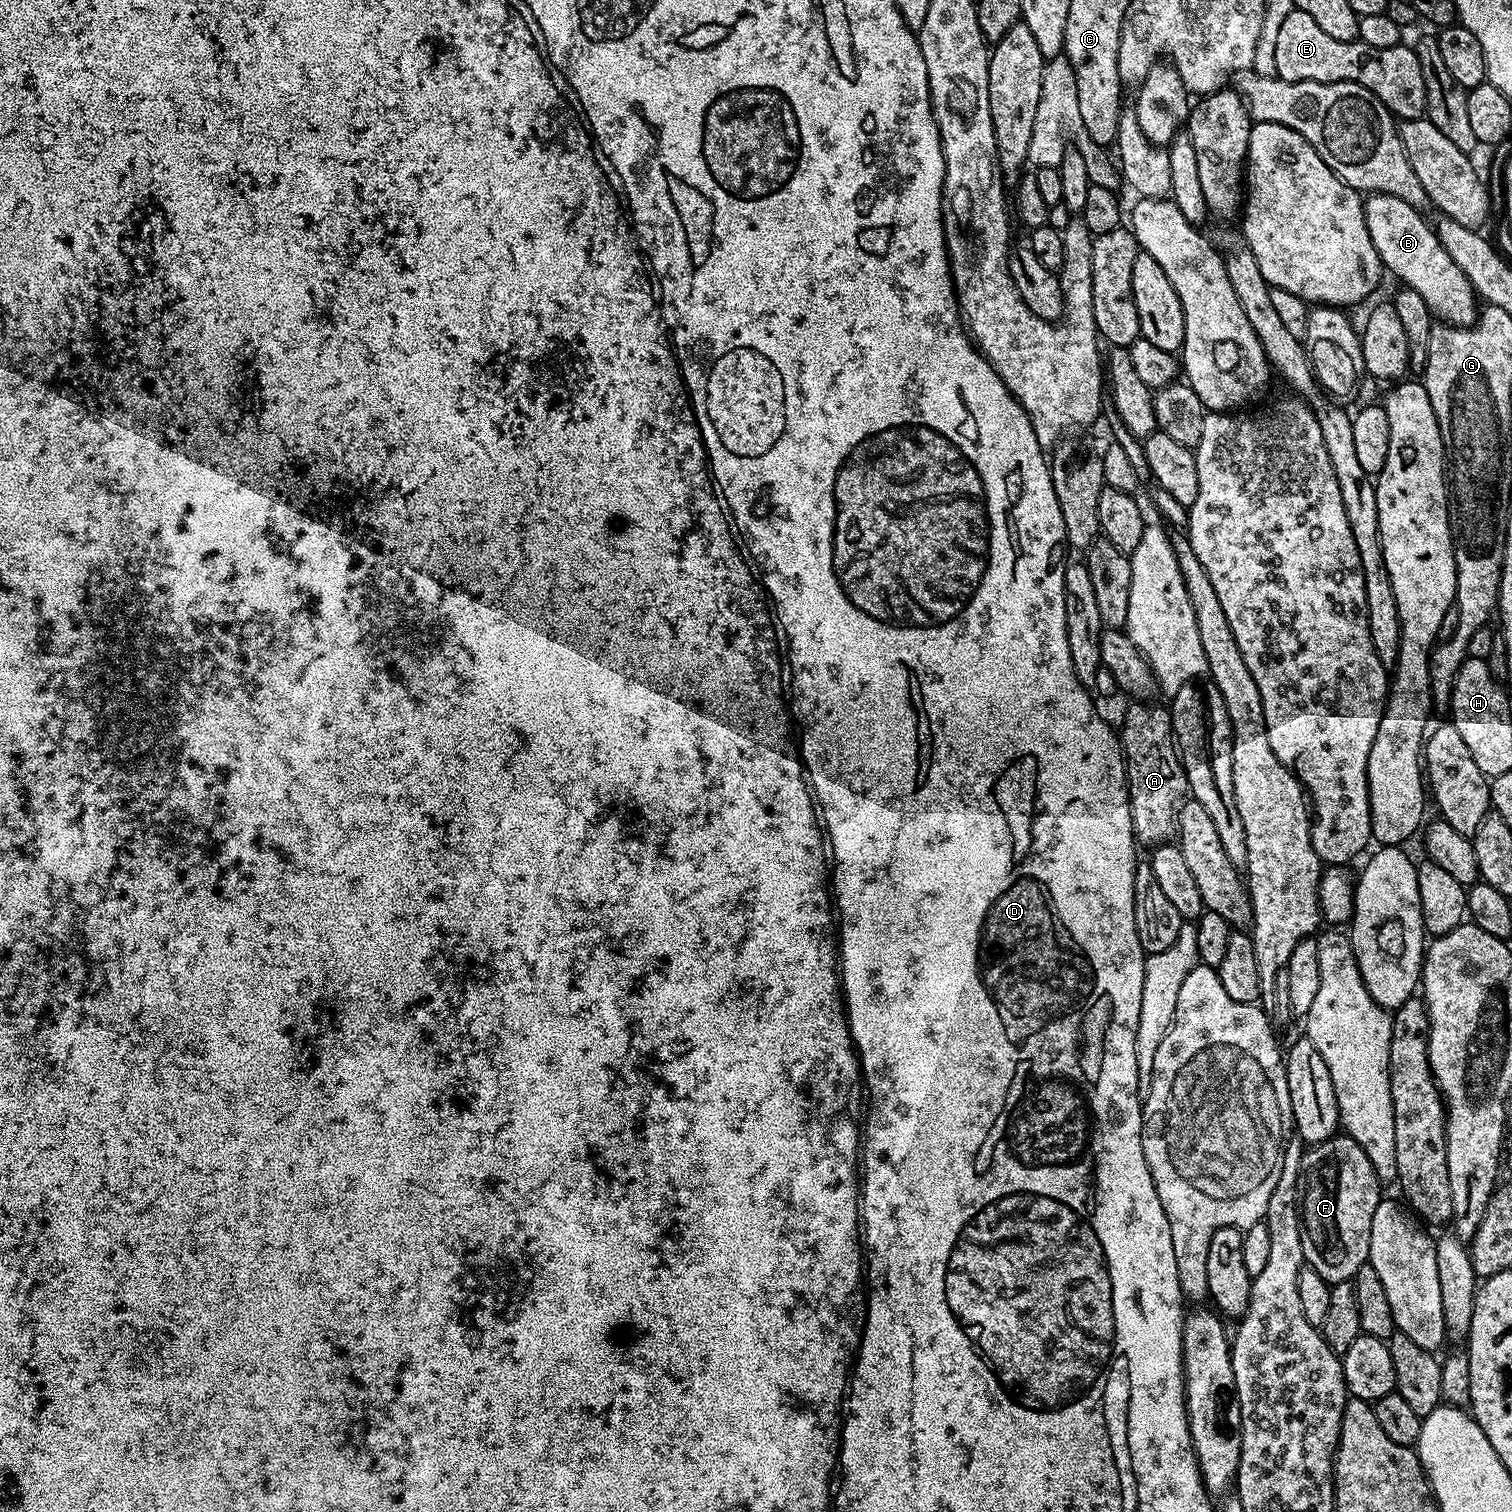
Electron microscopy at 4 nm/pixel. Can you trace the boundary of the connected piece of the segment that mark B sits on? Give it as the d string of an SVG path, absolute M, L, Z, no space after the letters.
M1372 194L1364 200L1364 217L1370 230L1370 242L1374 242L1374 250L1378 250L1381 265L1400 276L1401 285L1418 290L1433 317L1458 328L1469 328L1478 319L1478 295L1466 274L1443 249L1435 227L1420 216L1421 209L1390 194Z

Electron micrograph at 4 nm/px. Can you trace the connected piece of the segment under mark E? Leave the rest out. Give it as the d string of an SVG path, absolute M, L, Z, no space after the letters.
M1295 7L1282 23L1275 43L1276 76L1286 82L1296 83L1303 80L1313 80L1320 83L1358 83L1372 91L1380 99L1392 115L1401 121L1418 120L1427 113L1426 106L1426 82L1422 80L1422 66L1418 62L1418 54L1415 47L1401 42L1398 46L1389 48L1375 48L1369 44L1361 44L1356 40L1350 42L1338 42L1338 38L1330 38L1310 14L1306 14L1300 8Z

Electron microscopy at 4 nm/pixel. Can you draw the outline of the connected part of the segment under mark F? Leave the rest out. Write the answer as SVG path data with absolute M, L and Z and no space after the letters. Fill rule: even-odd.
M1347 1134L1331 1136L1326 1142L1305 1147L1300 1158L1300 1182L1298 1207L1300 1209L1300 1237L1304 1251L1304 1263L1313 1268L1330 1285L1352 1280L1362 1265L1369 1263L1370 1230L1374 1222L1374 1210L1379 1206L1382 1181L1377 1176L1366 1150Z

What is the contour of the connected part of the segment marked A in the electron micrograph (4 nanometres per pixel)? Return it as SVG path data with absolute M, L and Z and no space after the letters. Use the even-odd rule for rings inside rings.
M1148 702L1131 704L1134 705L1127 708L1120 729L1120 741L1128 780L1132 832L1141 847L1160 847L1177 839L1179 808L1187 797L1190 777L1176 750L1171 711L1167 707L1150 706Z

